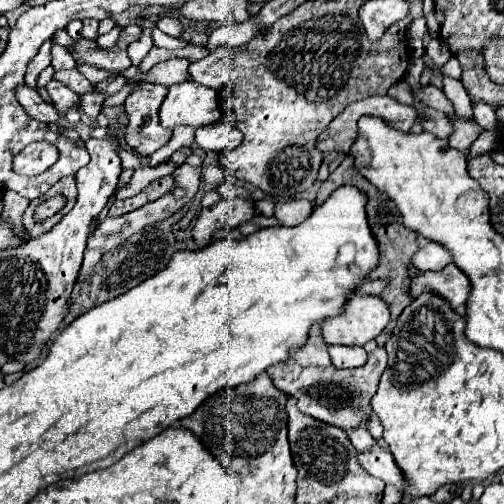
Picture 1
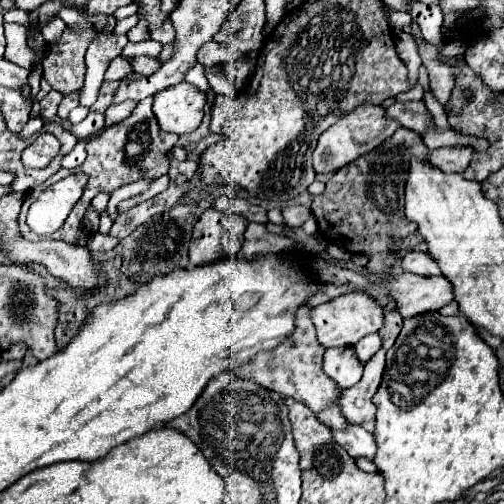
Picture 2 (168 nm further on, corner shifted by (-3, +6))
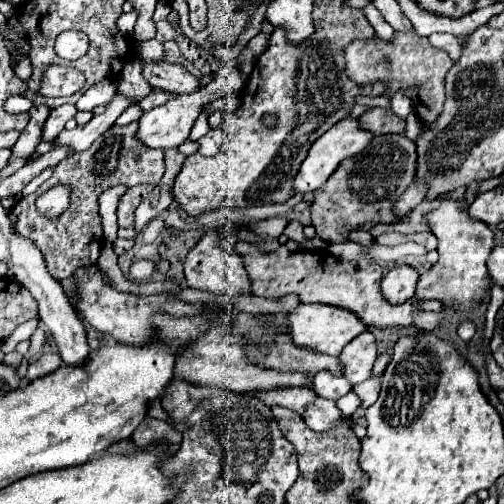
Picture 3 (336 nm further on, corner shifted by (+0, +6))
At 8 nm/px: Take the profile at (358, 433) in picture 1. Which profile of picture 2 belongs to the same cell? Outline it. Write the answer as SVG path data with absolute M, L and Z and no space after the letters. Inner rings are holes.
M329 406L327 410L317 412L317 418L319 418L319 422L323 422L323 424L325 424L325 426L329 426L329 428L343 430L345 426L349 426L349 422L347 422L347 420L341 416L339 406Z

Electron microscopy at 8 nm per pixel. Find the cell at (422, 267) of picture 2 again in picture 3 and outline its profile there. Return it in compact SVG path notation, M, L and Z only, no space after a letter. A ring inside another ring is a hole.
M410 264L394 266L382 280L382 294L388 302L406 302L414 296L420 272Z

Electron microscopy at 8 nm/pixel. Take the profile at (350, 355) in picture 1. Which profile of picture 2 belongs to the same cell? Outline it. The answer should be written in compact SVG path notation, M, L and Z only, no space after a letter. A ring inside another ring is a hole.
M351 346L329 348L323 358L323 372L337 384L339 390L347 390L361 380L363 366L355 358L355 352Z

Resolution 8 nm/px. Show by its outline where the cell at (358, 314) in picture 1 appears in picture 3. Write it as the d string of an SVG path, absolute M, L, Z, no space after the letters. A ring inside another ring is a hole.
M300 304L294 312L288 314L288 324L292 328L290 334L296 346L306 346L320 354L330 354L330 356L338 356L352 338L356 338L360 332L368 328L356 314L350 314L350 310L342 310L340 306L322 306L322 304Z

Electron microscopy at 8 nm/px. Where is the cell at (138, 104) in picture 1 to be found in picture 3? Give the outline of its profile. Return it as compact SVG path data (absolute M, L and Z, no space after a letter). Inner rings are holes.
M132 122L128 126L124 126L120 132L106 132L102 134L88 150L84 150L82 154L72 154L68 158L64 158L50 180L46 180L34 194L28 194L24 198L20 198L16 202L16 206L10 210L10 218L14 228L34 240L34 244L42 250L48 270L50 274L54 274L56 280L64 280L68 278L78 266L90 266L96 264L100 248L104 244L104 236L102 236L102 224L100 224L100 216L98 216L98 196L118 184L124 186L136 186L136 184L158 184L166 164L164 164L164 152L162 150L150 150L148 146L142 146L136 138L138 132L138 122ZM64 182L70 184L72 188L72 204L70 208L62 214L62 218L58 218L56 222L50 222L46 218L42 218L36 212L34 200L38 198L38 194L42 194L44 190L48 190L50 186Z

